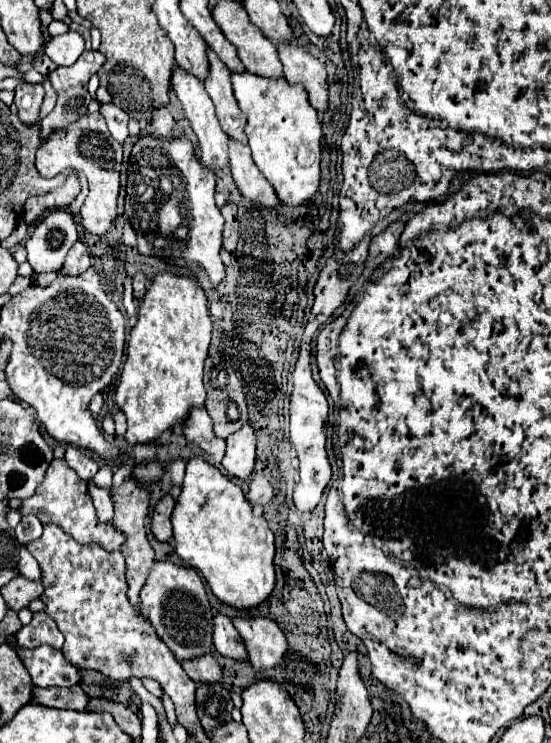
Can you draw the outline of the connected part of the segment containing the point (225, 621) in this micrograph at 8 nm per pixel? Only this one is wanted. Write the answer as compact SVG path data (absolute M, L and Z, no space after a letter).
M217 614L213 618L213 644L217 652L225 658L231 658L237 662L247 660L247 646L243 644L243 638L239 636L239 632L235 632L231 618L223 614Z

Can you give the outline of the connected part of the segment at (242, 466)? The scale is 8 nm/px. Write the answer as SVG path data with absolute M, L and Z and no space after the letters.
M245 424L239 432L227 438L227 454L221 466L235 478L247 478L255 468L255 432Z

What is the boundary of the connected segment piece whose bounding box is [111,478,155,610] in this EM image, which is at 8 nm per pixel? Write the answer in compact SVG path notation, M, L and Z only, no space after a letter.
M127 480L121 486L111 486L111 494L115 500L115 518L113 518L113 526L125 534L125 542L121 546L121 554L125 556L127 562L127 584L129 584L129 600L131 604L141 610L139 604L139 592L143 590L143 584L149 576L151 564L155 562L153 558L153 548L147 540L147 532L145 532L145 518L147 518L147 508L149 508L149 492L145 490L145 486L137 484L135 480Z

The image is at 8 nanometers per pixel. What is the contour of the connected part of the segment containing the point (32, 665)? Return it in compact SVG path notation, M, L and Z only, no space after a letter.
M47 644L41 648L17 648L19 658L23 660L25 668L29 670L33 682L41 688L49 686L75 686L79 682L79 670L69 664L61 650L55 650Z

